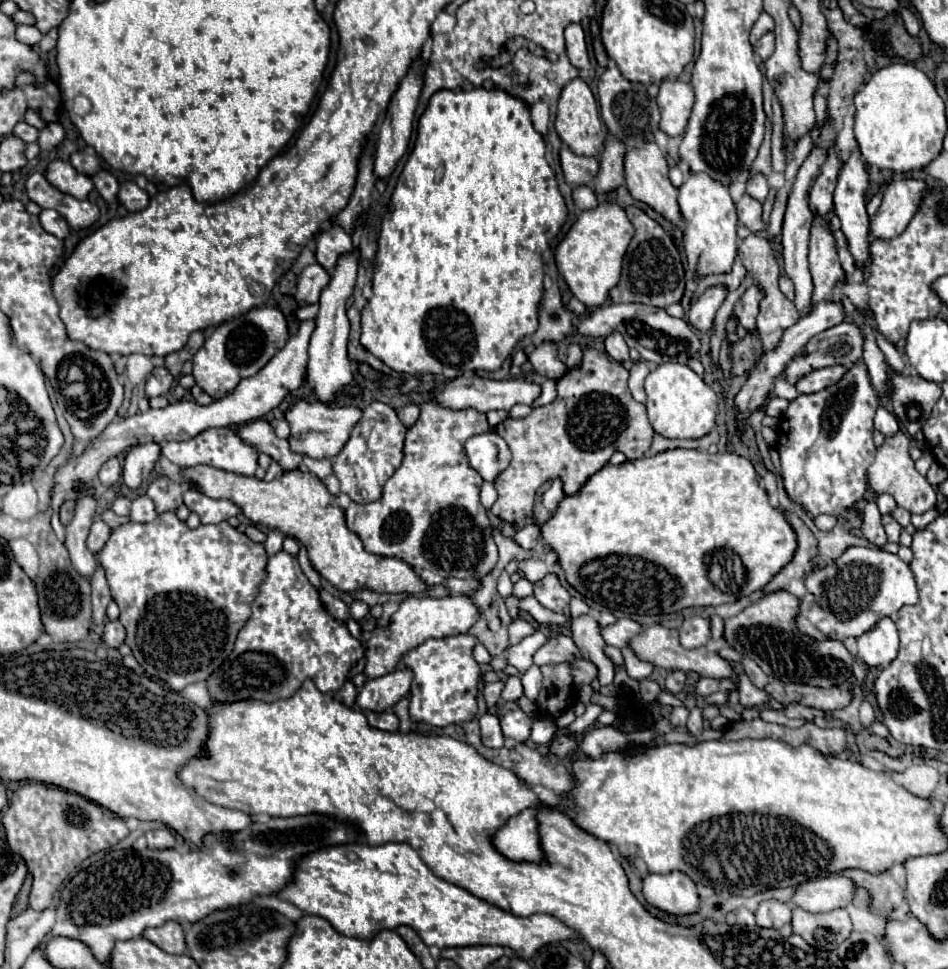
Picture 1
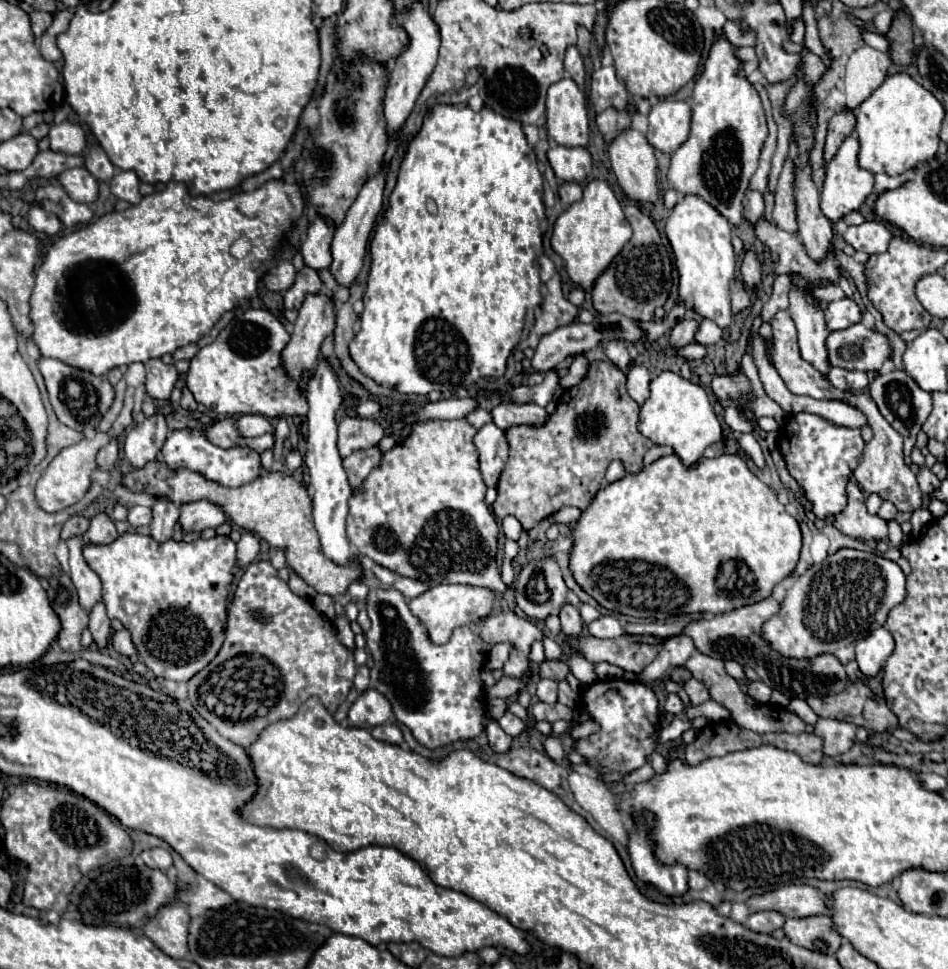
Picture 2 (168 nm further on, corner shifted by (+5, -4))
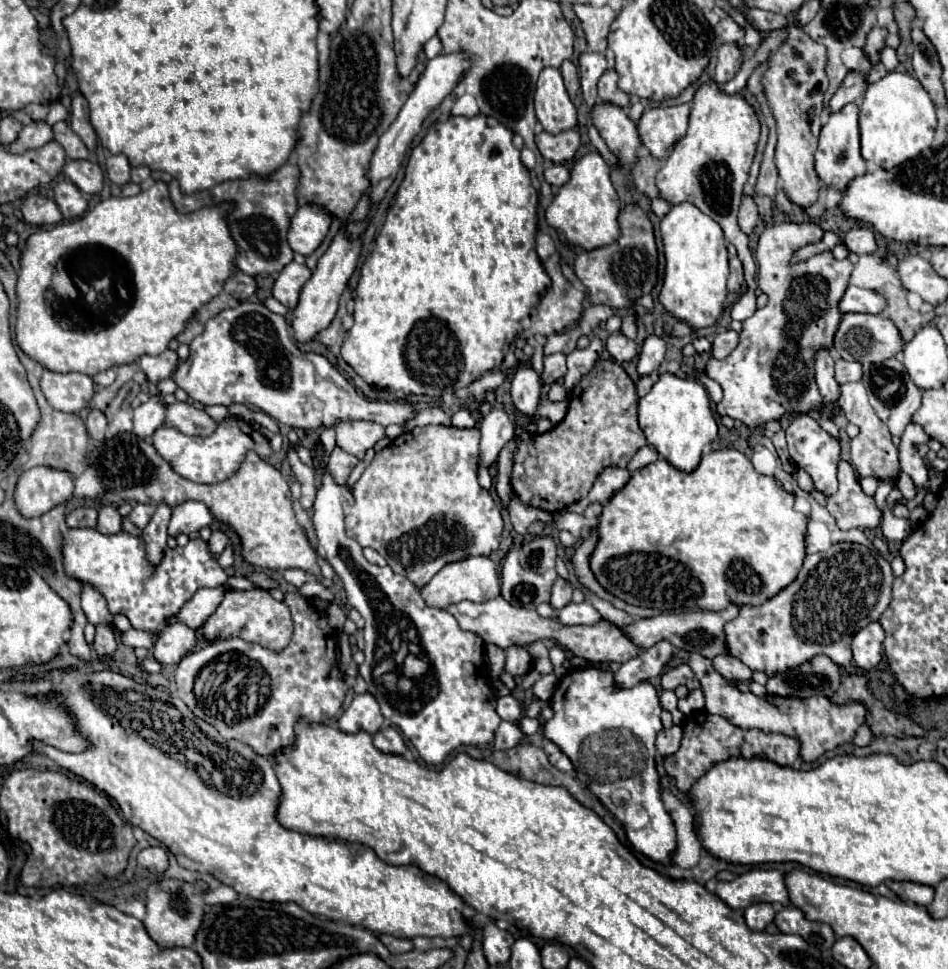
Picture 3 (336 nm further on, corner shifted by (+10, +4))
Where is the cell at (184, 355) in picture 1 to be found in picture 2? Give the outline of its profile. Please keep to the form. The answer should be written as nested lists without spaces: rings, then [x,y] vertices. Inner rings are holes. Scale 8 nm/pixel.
[[[190,343],[190,345],[186,345],[186,347],[180,347],[180,349],[174,351],[174,355],[172,355],[172,357],[174,357],[174,363],[180,361],[180,359],[188,359],[188,361],[190,361],[190,359],[196,355],[196,351],[198,351],[198,345],[196,345],[196,343]]]

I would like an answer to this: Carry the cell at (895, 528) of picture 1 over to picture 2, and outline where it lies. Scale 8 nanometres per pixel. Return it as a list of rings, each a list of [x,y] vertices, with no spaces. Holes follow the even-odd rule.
[[[848,483],[848,505],[844,511],[836,515],[834,525],[854,539],[862,541],[880,541],[888,537],[886,521],[882,521],[878,515],[868,515],[866,507],[862,505],[864,495],[862,489],[856,483]]]

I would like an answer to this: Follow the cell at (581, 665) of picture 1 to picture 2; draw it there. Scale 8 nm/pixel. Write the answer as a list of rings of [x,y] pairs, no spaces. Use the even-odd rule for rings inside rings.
[[[548,659],[540,665],[540,671],[538,671],[540,677],[548,677],[548,679],[554,679],[554,681],[564,681],[568,673],[570,673],[568,663],[562,663],[562,661],[548,661]]]

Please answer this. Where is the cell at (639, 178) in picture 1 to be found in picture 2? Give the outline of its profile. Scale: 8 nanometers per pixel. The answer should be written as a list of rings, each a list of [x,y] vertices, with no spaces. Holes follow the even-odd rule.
[[[634,129],[622,131],[622,135],[618,135],[610,143],[608,155],[610,155],[612,169],[618,177],[618,185],[630,199],[642,201],[642,203],[656,203],[660,199],[658,177],[656,177],[658,165],[656,165],[656,157],[654,157],[654,147],[648,143],[648,139],[640,131],[634,131]]]

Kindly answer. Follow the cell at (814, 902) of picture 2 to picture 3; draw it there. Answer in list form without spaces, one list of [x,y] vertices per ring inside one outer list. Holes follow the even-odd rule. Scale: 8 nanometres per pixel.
[[[751,869],[733,881],[719,881],[715,889],[717,897],[731,909],[743,911],[753,903],[789,903],[789,893],[783,881],[783,873],[775,869]]]

